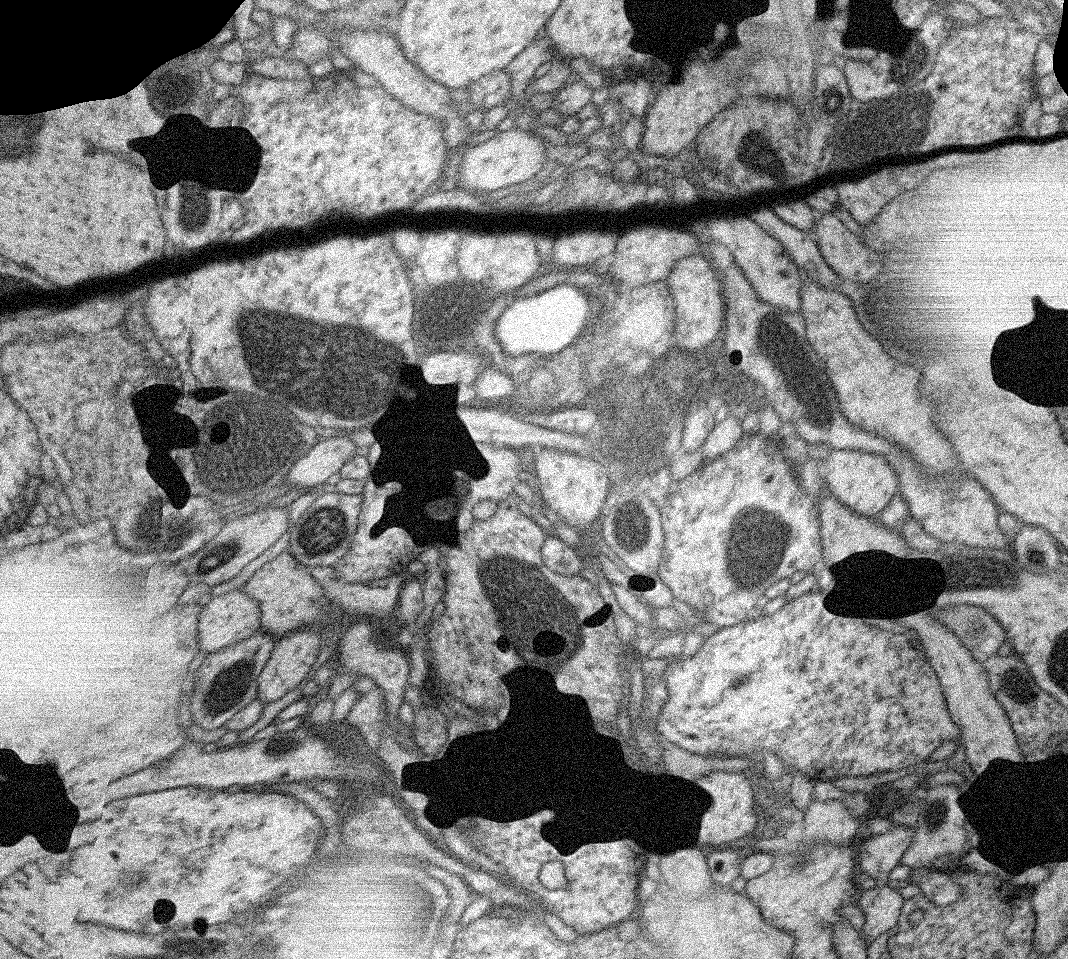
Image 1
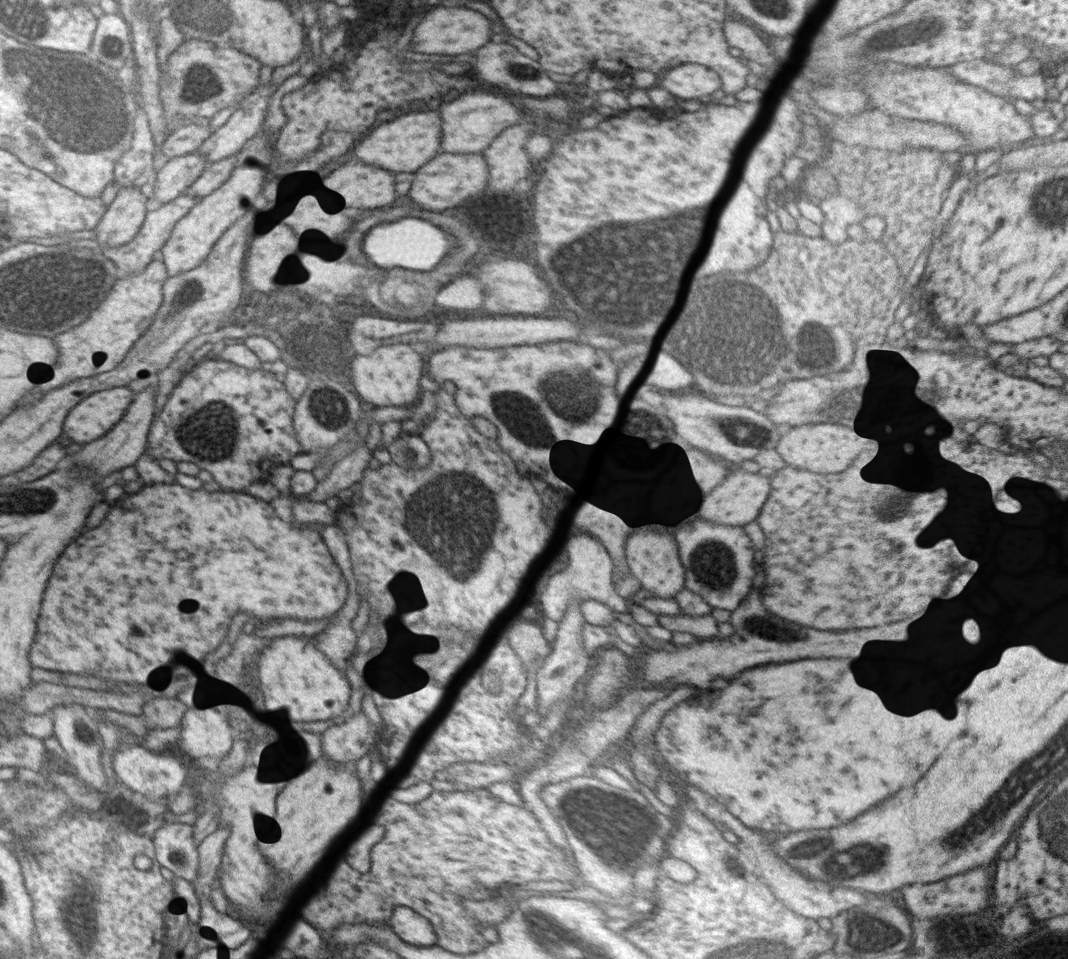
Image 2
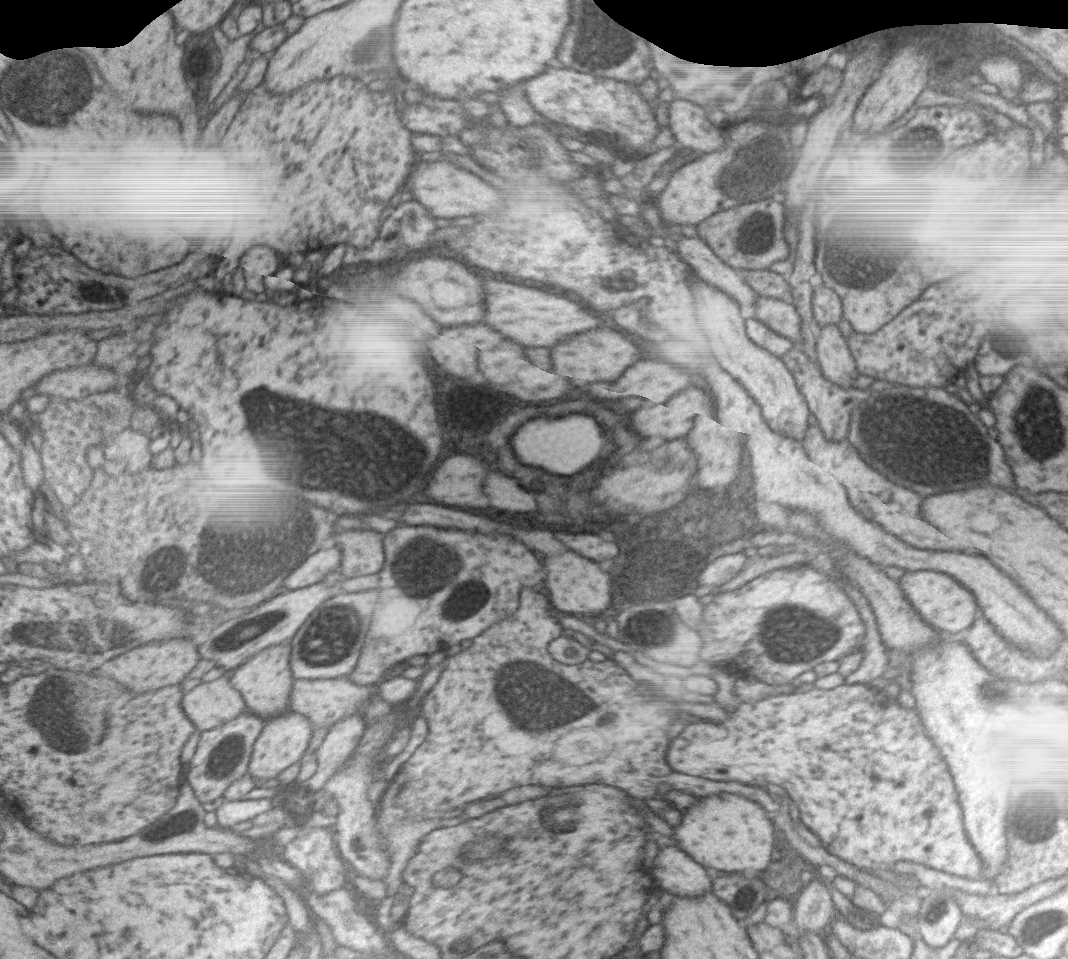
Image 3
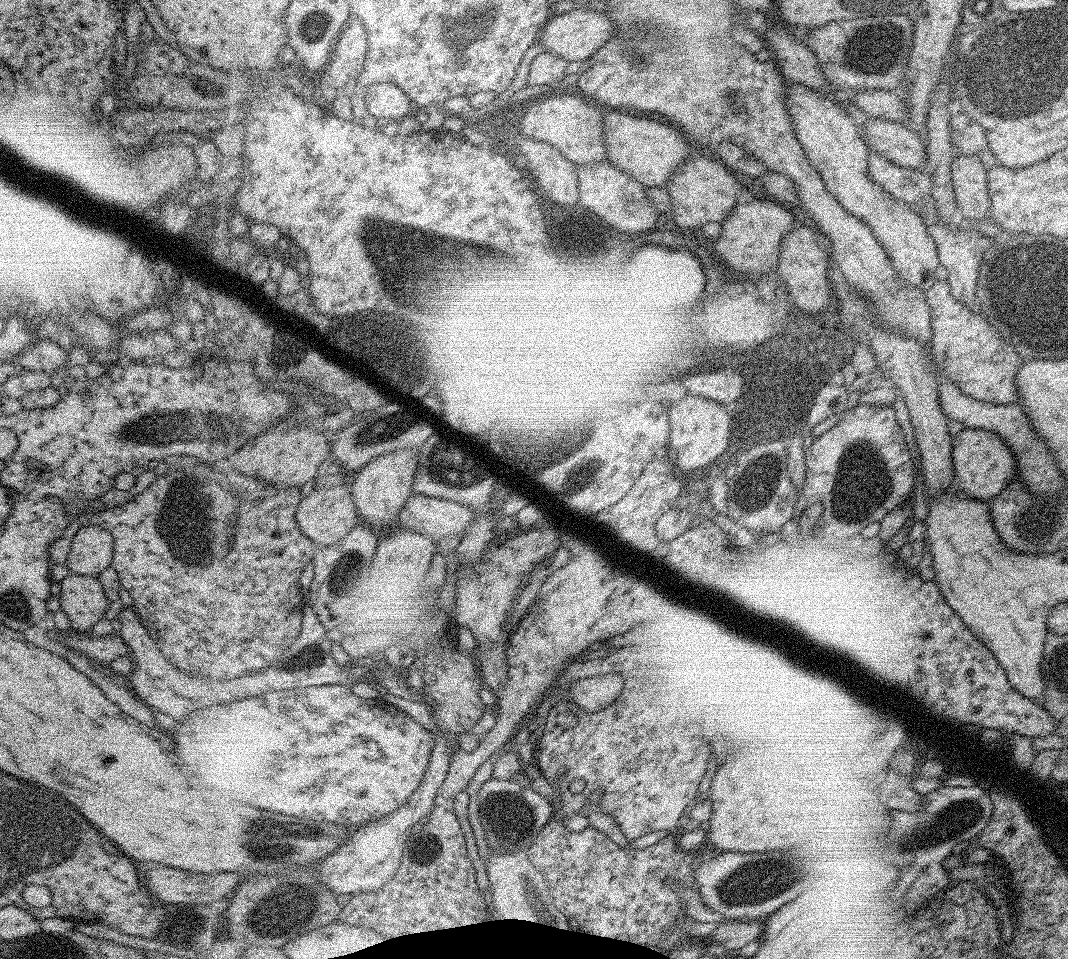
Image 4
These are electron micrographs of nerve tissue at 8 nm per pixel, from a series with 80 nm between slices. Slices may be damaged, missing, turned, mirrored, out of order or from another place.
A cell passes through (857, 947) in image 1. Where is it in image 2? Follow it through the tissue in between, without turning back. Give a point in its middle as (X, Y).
(210, 852)

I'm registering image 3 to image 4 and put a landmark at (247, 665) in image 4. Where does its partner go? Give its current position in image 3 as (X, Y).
(117, 834)

